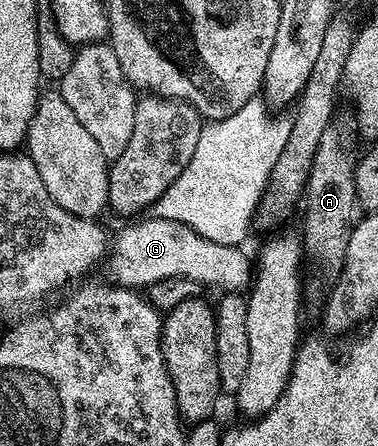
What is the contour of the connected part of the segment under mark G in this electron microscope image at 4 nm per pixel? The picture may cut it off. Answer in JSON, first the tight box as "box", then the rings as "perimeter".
{"box":[106,217,253,293],"perimeter":[[[150,217],[140,223],[131,221],[128,227],[114,232],[106,256],[110,282],[132,289],[146,289],[169,277],[181,277],[199,284],[200,288],[216,287],[219,293],[239,293],[250,288],[253,282],[253,263],[239,245],[223,245],[201,237],[184,223]]]}

